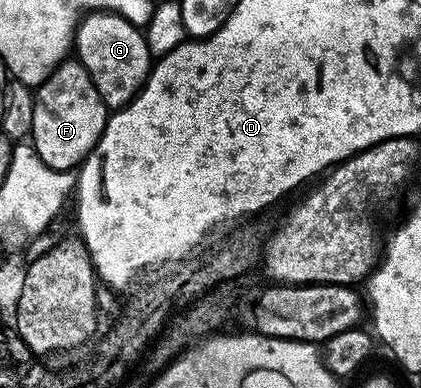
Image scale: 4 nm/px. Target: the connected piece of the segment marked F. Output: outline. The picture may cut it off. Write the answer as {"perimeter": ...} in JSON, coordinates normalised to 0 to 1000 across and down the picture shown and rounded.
{"perimeter":[[[157,152],[100,219],[86,222],[78,263],[83,307],[74,371],[83,389],[112,420],[112,430],[181,438],[204,399],[230,376],[261,294],[235,235],[226,235],[226,214],[216,214],[216,193],[207,193],[190,157]]]}

